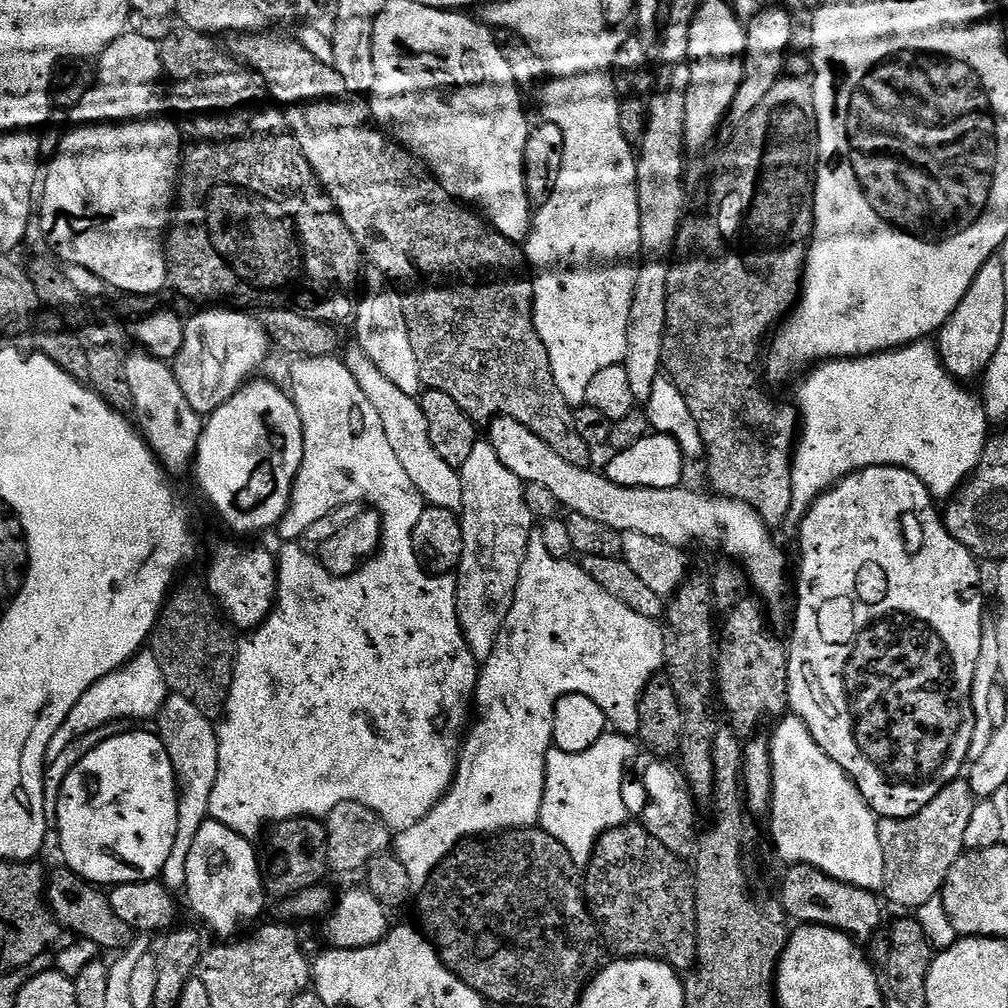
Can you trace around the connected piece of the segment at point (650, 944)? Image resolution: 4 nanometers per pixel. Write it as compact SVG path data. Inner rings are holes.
M627 822L618 825L617 828L602 832L582 876L584 899L588 901L588 910L596 922L599 935L602 937L603 943L604 940L608 943L608 948L613 952L611 954L613 957L630 960L663 960L665 964L675 968L677 973L687 974L696 967L696 882L693 873L690 871L689 865L687 868L681 857L676 856L670 850L666 850L666 846L662 846L662 842L658 842L658 838L654 838L654 834L650 834L643 823L635 823Z

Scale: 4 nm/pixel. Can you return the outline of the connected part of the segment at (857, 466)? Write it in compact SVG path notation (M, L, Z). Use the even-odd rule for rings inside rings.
M917 342L909 344L906 348L897 348L890 352L878 352L874 356L858 356L855 360L830 360L813 367L804 378L804 385L800 388L800 404L798 403L798 412L802 417L802 427L799 429L798 439L795 441L792 453L793 513L803 514L807 512L819 496L823 496L825 492L835 488L841 480L845 480L855 472L861 472L863 468L905 468L907 472L917 476L928 487L928 493L937 501L944 499L944 501L947 501L955 496L964 487L968 477L973 475L976 469L979 468L980 460L984 456L984 448L988 445L990 439L988 415L981 397L979 395L971 396L964 389L967 387L945 370L935 343Z

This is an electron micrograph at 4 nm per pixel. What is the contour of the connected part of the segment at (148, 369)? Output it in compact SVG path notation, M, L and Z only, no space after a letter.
M147 354L139 355L129 355L124 362L126 386L130 388L132 399L131 411L136 412L135 427L165 472L175 474L187 468L189 471L194 464L200 435L204 433L201 413L196 412L190 402L186 402L186 394L182 394L182 386L178 386L178 378L171 363Z

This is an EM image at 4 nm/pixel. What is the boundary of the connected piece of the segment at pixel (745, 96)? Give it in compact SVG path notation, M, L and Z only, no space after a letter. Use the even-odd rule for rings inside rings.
M764 6L755 17L747 21L746 31L748 33L748 51L744 77L738 86L738 94L734 94L732 108L727 114L727 119L733 120L733 125L736 126L743 124L749 113L758 110L762 98L766 98L766 94L770 94L770 90L774 90L774 82L780 80L781 68L786 60L785 53L789 51L789 49L787 50L788 43L792 40L792 20L788 17L786 9Z

